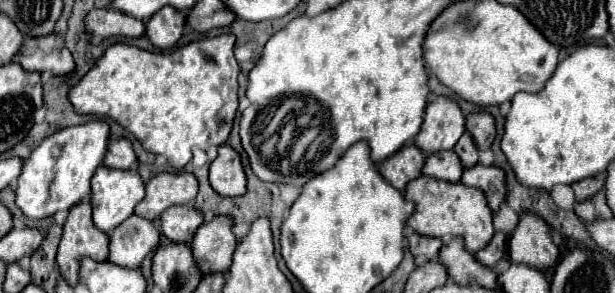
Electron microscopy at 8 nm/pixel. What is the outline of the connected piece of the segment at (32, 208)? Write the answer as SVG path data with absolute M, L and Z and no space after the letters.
M88 121L84 125L66 127L46 137L32 149L24 161L16 181L16 205L30 219L44 219L58 211L68 211L82 199L90 197L90 177L102 165L108 147L108 123Z

